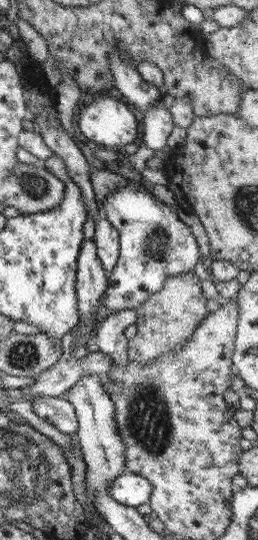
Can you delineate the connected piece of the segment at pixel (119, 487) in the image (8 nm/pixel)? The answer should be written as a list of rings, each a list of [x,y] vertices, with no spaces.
[[[124,470],[111,479],[107,485],[107,494],[111,500],[135,509],[139,504],[148,502],[151,484],[143,476]]]

